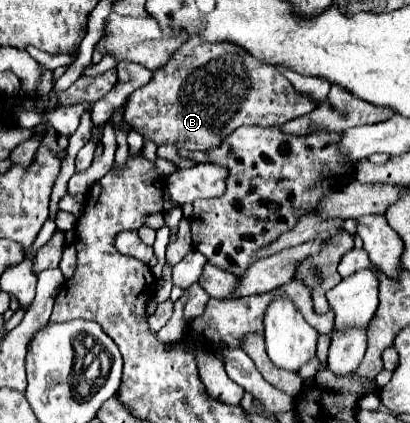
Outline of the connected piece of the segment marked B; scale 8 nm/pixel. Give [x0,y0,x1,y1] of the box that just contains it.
[125,36,315,151]

